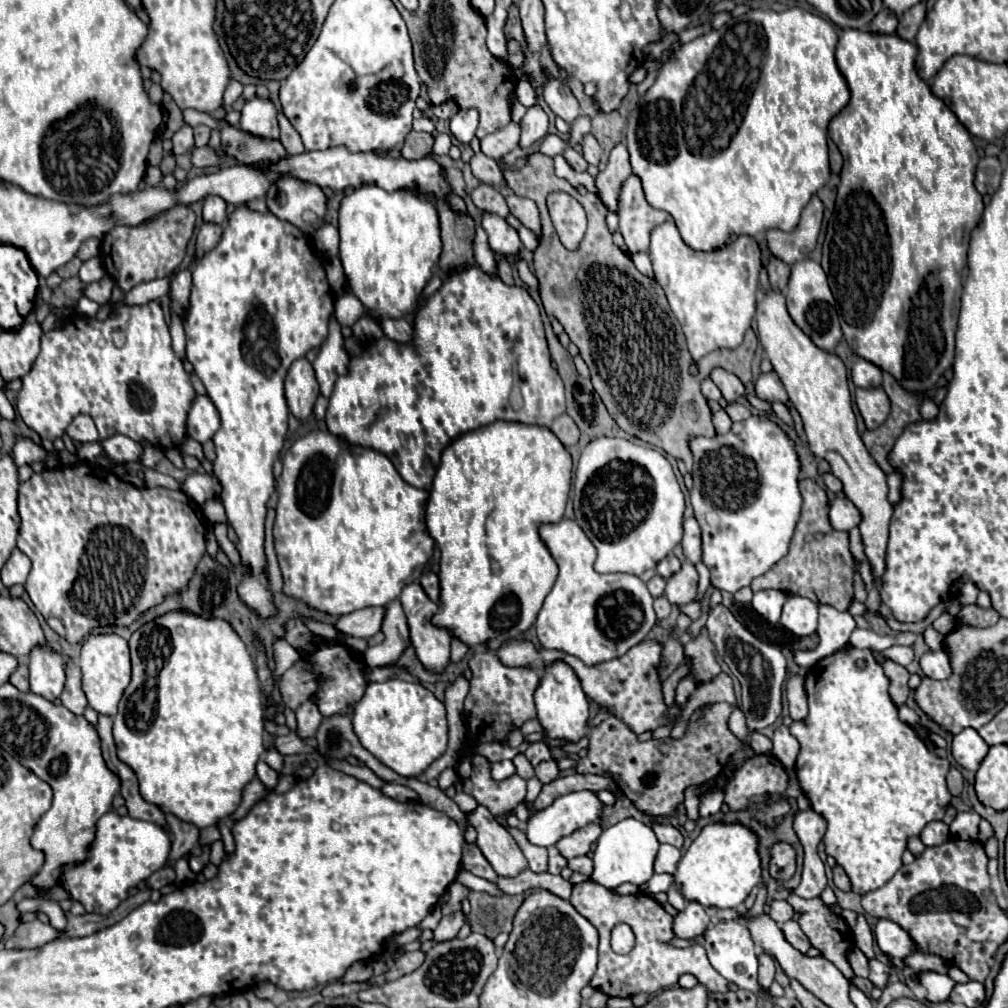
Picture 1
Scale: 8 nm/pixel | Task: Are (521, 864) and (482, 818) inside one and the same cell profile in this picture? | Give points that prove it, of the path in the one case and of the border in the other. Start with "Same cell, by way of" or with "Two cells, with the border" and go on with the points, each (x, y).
Same cell, by way of (501, 840)

